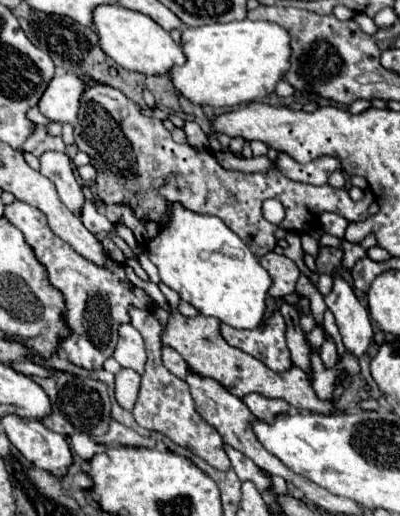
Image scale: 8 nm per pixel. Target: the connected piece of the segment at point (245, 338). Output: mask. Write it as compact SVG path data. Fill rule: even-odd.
M278 310L256 330L236 330L228 324L220 324L220 334L230 346L258 358L274 372L292 368L290 350L286 346L286 320Z

